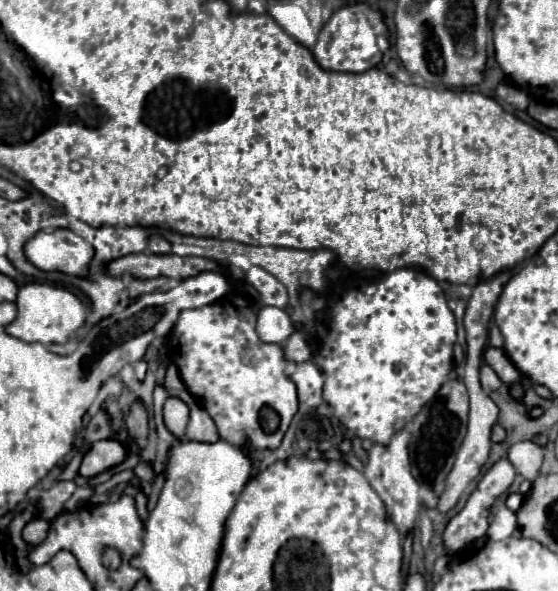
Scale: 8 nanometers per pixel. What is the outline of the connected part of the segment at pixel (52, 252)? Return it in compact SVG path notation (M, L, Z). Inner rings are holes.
M71 229L37 231L23 245L25 259L41 271L59 271L65 275L87 277L89 263L95 255L89 241Z

